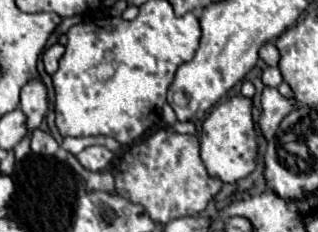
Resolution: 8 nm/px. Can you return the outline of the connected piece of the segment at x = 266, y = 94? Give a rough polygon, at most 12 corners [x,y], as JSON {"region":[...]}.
{"region":[[264,87],[258,125],[270,139],[296,99]]}

